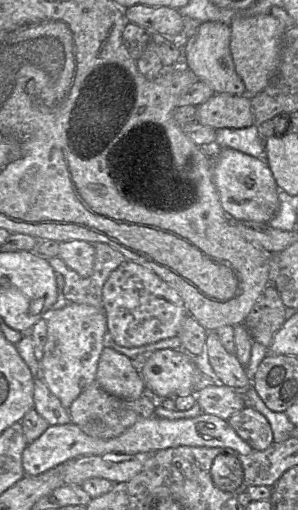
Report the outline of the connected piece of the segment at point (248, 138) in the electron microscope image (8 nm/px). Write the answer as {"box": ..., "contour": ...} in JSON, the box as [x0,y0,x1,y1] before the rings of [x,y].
{"box":[215,125,264,159],"contour":[[[256,125],[241,129],[216,129],[215,142],[221,148],[232,148],[252,157],[264,159],[264,143],[259,137]]]}

